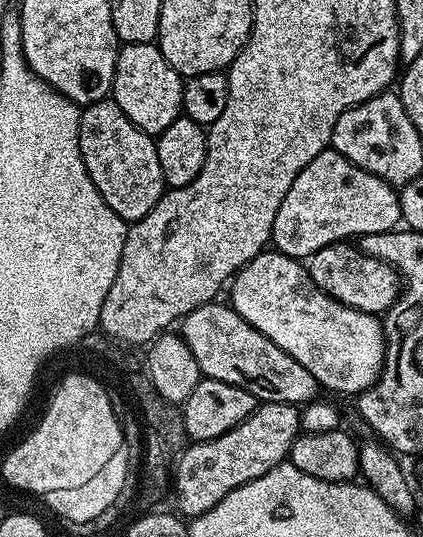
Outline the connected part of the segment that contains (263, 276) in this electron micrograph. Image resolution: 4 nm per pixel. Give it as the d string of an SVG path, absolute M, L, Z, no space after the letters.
M276 250L261 252L235 273L228 292L228 303L236 308L237 313L255 330L275 342L276 346L293 355L296 362L302 363L315 376L322 389L360 394L381 378L381 367L385 364L385 329L382 321L372 312L340 304L326 292L318 290L309 276L308 267L303 266L302 261Z

